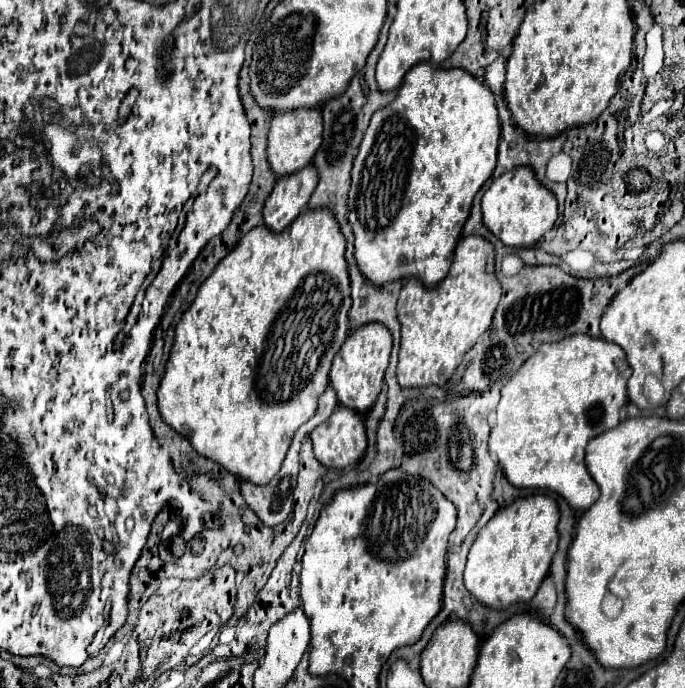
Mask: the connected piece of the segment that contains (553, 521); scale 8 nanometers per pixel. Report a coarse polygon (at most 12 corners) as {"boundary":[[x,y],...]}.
{"boundary":[[501,507],[471,545],[467,591],[499,611],[549,573],[559,509]]}

